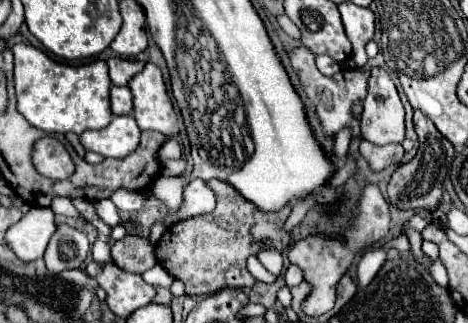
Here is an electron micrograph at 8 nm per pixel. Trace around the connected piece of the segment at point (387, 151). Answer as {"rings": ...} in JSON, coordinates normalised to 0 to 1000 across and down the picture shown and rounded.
{"rings":[[[774,430],[769,474],[778,480],[778,492],[786,498],[795,529],[812,529],[812,523],[825,523],[833,511],[846,511],[846,492],[859,492],[863,461],[859,461],[859,449],[846,449],[846,443],[808,455],[808,449],[795,449],[795,443]]]}

